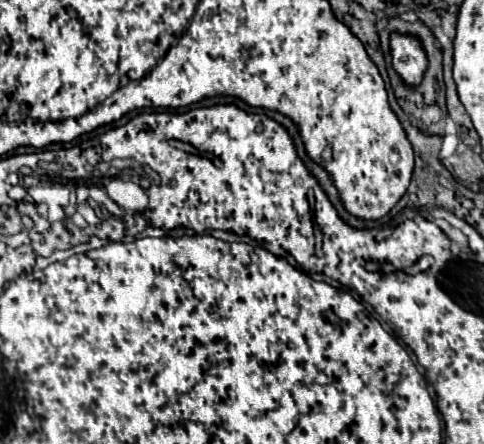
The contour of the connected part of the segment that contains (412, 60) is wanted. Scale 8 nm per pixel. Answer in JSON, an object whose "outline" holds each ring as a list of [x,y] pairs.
{"outline":[[[391,33],[393,69],[399,73],[405,85],[417,87],[427,71],[427,53],[415,35]]]}

